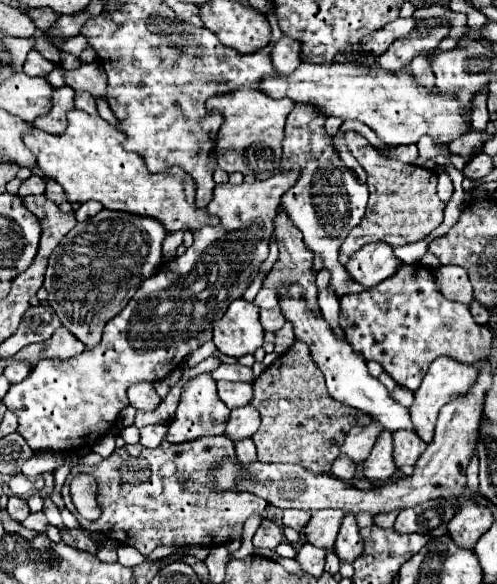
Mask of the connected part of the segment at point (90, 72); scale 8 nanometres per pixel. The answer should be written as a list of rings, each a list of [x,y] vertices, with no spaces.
[[[89,63],[75,71],[67,71],[65,85],[73,87],[75,91],[87,91],[93,97],[107,101],[107,79],[99,77],[99,63]]]

